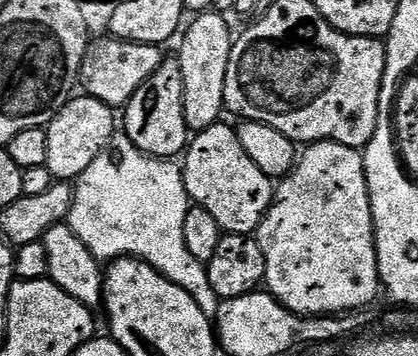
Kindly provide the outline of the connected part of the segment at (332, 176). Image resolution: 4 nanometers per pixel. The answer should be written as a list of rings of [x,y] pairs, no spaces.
[[[327,139],[303,146],[293,169],[277,180],[274,199],[258,227],[256,238],[264,252],[265,290],[280,306],[298,316],[341,316],[369,308],[378,291],[380,295],[380,280],[363,152]]]

